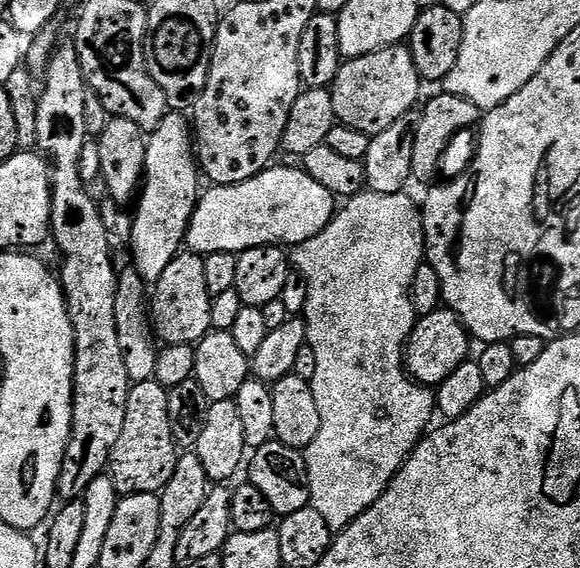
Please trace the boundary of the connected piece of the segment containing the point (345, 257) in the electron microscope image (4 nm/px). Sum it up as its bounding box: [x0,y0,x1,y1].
[289,191,437,531]

